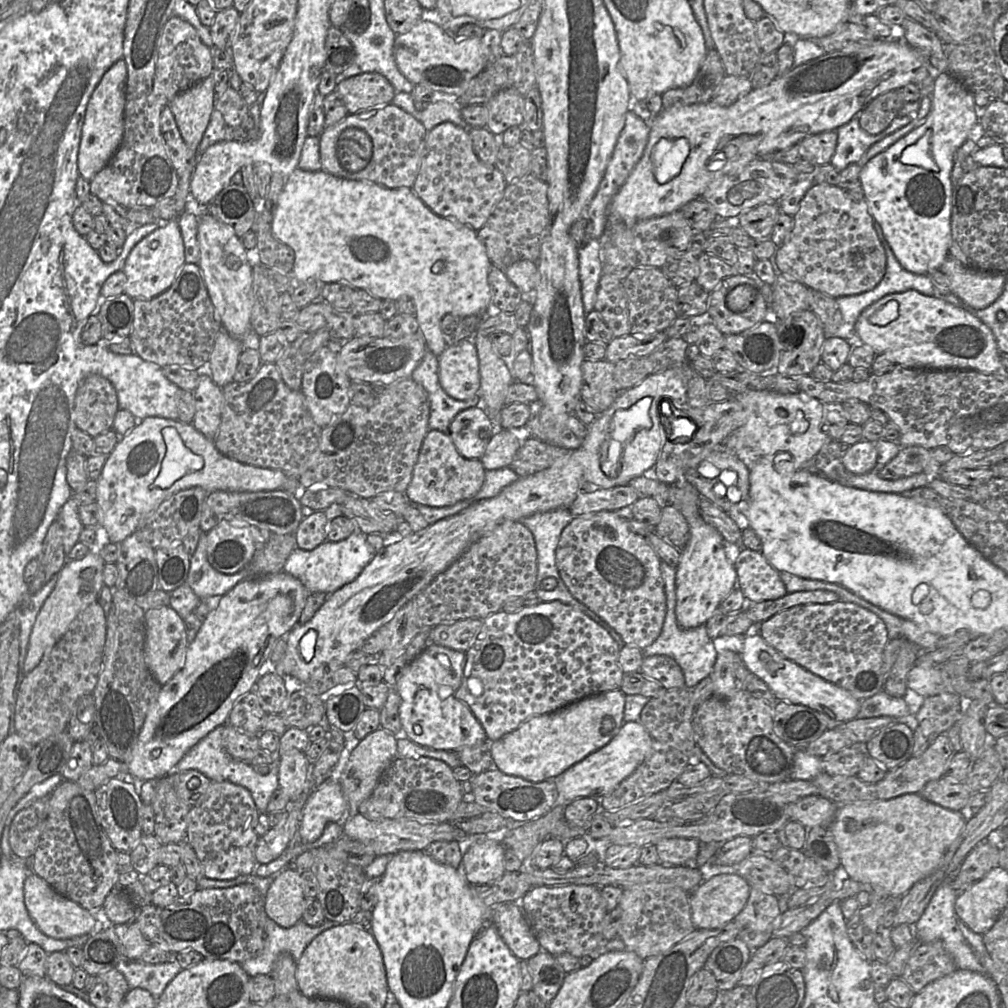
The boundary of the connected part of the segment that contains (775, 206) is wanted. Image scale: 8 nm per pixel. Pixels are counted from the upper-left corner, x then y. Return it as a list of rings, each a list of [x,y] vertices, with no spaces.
[[[767,202],[747,210],[735,220],[752,239],[770,239],[773,227],[781,213],[778,202]]]

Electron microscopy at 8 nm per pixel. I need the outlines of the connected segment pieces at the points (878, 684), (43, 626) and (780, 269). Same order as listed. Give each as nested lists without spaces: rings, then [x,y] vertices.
[[[850,602],[806,604],[781,611],[758,627],[758,633],[783,657],[808,671],[847,690],[862,701],[882,691],[886,679],[883,673],[883,652],[889,641],[884,622],[873,612]]]
[[[90,550],[82,559],[66,560],[58,573],[58,580],[48,598],[40,608],[33,625],[28,650],[24,661],[24,674],[32,671],[44,654],[67,632],[69,626],[88,605],[98,600],[103,587],[105,561],[100,553]]]
[[[814,183],[800,201],[799,210],[793,216],[791,234],[783,245],[777,247],[773,258],[777,272],[835,299],[874,289],[885,275],[887,258],[873,221],[865,200],[850,199],[837,185]]]

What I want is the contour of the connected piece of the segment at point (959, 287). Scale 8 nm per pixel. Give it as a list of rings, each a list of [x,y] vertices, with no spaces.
[[[950,255],[940,270],[950,281],[951,293],[974,309],[984,309],[995,302],[1006,283],[1006,273],[969,268]]]

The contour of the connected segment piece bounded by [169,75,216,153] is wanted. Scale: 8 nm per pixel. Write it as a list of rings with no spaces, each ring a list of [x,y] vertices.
[[[210,75],[177,94],[169,103],[181,136],[191,151],[197,153],[215,101],[213,77]]]

